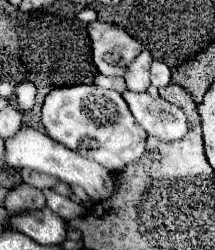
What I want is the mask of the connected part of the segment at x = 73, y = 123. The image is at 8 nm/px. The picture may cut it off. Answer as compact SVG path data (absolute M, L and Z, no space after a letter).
M72 85L52 89L42 105L42 121L46 135L56 143L94 159L110 171L120 171L146 151L146 131L132 117L126 101L118 91L98 85Z

